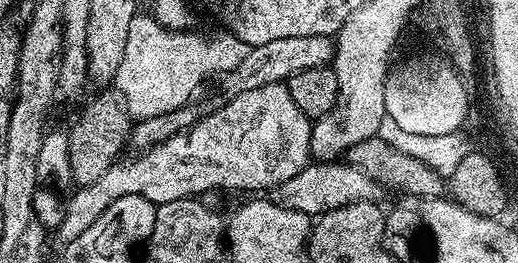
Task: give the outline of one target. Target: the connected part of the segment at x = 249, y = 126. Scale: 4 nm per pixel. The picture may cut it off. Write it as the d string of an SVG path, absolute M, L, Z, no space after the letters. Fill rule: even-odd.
M288 84L243 91L243 95L235 95L235 99L199 119L188 131L149 146L130 161L113 164L95 183L80 186L69 198L67 213L55 237L61 243L79 239L79 235L83 235L115 199L123 199L123 195L137 195L159 206L184 197L196 198L212 189L276 190L289 179L295 179L295 175L310 164L312 130L311 118L295 107Z

